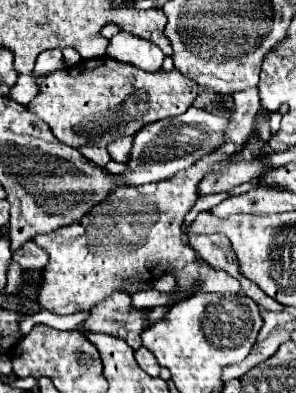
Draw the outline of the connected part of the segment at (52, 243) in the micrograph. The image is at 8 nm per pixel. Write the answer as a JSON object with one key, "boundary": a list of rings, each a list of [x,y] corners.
{"boundary":[[[242,90],[236,92],[232,98],[232,114],[228,116],[228,126],[224,128],[226,142],[220,144],[220,148],[216,148],[212,154],[202,156],[188,169],[174,174],[170,180],[152,182],[146,186],[114,188],[114,192],[110,192],[108,198],[102,200],[104,206],[112,204],[116,208],[122,204],[144,204],[146,212],[154,216],[152,220],[158,218],[154,224],[85,224],[84,216],[70,226],[62,226],[50,234],[38,234],[34,238],[34,242],[50,254],[50,266],[44,268],[44,282],[38,294],[38,302],[44,310],[52,314],[74,314],[78,310],[90,310],[102,298],[110,296],[110,292],[114,292],[122,284],[122,278],[136,276],[144,280],[154,280],[170,270],[176,272],[176,280],[180,286],[192,288],[198,282],[200,290],[206,292],[238,294],[240,282],[236,278],[222,270],[210,268],[206,262],[196,260],[196,252],[190,246],[184,246],[180,238],[182,220],[198,200],[200,180],[208,174],[208,170],[214,164],[226,162],[232,156],[236,156],[246,146],[250,134],[256,128],[256,114],[260,112],[258,90]]]}

